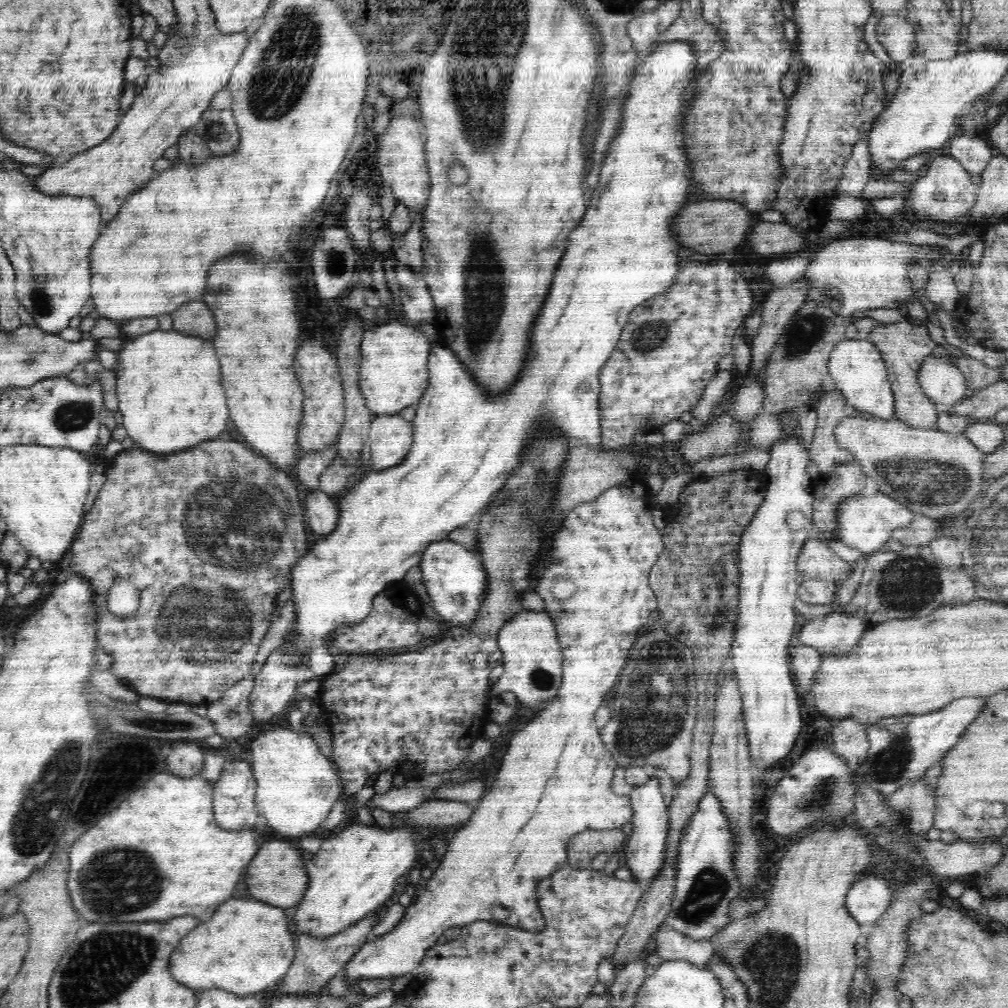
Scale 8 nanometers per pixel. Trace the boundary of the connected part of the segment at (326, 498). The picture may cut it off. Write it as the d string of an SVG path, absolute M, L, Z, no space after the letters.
M320 488L303 491L302 503L305 507L305 519L314 531L314 536L329 535L339 519L339 507L332 502L332 496L324 493Z

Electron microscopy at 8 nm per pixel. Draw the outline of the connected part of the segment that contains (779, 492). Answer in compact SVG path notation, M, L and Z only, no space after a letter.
M782 410L776 417L784 425L784 438L780 438L769 449L770 458L764 471L767 478L765 496L756 514L742 533L739 550L739 604L737 628L734 629L734 643L731 647L730 666L736 673L738 689L742 693L743 720L749 740L751 759L758 770L764 772L774 768L782 758L786 758L803 727L800 714L800 700L792 684L790 641L794 636L796 615L794 606L797 602L799 585L796 570L798 555L814 529L813 489L814 479L806 471L811 460L808 449L802 445L800 426L797 421L798 410Z

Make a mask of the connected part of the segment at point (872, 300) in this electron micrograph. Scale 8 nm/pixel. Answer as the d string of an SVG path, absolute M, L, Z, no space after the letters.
M840 238L837 241L832 242L824 246L818 253L814 254L810 258L810 264L808 268L804 270L802 277L806 279L808 283L808 292L806 292L806 300L816 302L816 294L809 292L809 286L812 288L822 288L824 284L826 286L832 286L836 288L842 298L840 298L840 308L836 314L842 317L850 317L853 312L860 312L860 310L872 310L874 308L896 308L898 306L904 309L905 305L912 300L917 300L916 294L912 283L910 283L910 266L919 264L921 268L925 268L930 275L932 273L932 265L938 260L938 255L935 255L933 251L937 246L909 244L908 242L890 242L888 240L881 240L880 238Z

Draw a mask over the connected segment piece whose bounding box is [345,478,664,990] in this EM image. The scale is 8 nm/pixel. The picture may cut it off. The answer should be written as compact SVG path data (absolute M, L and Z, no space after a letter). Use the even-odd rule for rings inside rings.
M626 478L623 482L607 488L601 495L598 495L594 501L583 502L574 507L565 515L564 524L548 538L549 543L547 548L548 550L552 548L550 552L552 552L554 562L546 568L546 572L542 574L541 578L536 579L538 586L536 586L534 593L538 594L544 600L546 604L545 612L550 616L552 623L556 626L556 632L558 632L558 642L560 642L560 648L562 648L562 655L564 656L562 662L562 664L564 664L564 666L562 666L562 668L564 668L564 670L562 670L564 676L562 676L562 684L560 684L562 690L558 690L560 696L556 696L554 700L546 702L543 706L544 710L540 711L532 722L526 724L525 728L517 731L514 736L512 736L509 743L510 746L508 746L508 752L506 752L502 759L500 770L495 777L492 787L489 788L490 791L474 804L473 813L470 815L466 824L454 833L454 838L450 840L446 854L444 854L440 865L432 873L430 879L427 880L427 884L424 886L422 893L416 896L415 901L405 908L404 916L400 922L387 934L376 937L374 941L366 941L360 947L360 950L346 963L345 979L351 988L358 990L358 986L356 985L358 980L369 982L373 978L388 978L388 980L393 981L395 978L398 978L398 976L404 976L404 974L408 974L408 972L413 973L413 971L418 968L420 960L426 956L426 950L430 950L430 948L436 944L436 940L438 940L448 928L452 928L453 926L462 927L465 924L485 921L486 924L495 923L527 931L541 931L544 928L544 917L542 917L542 911L540 911L540 907L538 907L537 903L537 884L542 878L554 874L558 868L567 865L566 850L568 850L568 840L588 829L599 831L613 828L622 829L622 826L633 818L633 810L629 804L631 802L630 797L628 795L619 796L612 789L612 777L614 770L618 768L618 764L616 764L616 760L614 760L610 752L606 750L595 718L598 708L603 705L602 700L604 700L606 692L610 692L612 686L618 682L618 674L620 674L620 670L622 670L622 666L624 666L624 662L626 662L628 650L632 648L632 644L634 644L634 640L636 640L638 628L640 628L642 624L646 624L650 612L657 609L657 597L654 596L654 592L652 592L652 588L650 588L650 584L648 584L648 576L650 576L652 566L656 564L659 556L663 553L664 545L661 531L656 528L654 521L652 521L652 509L651 496L644 482L641 482L637 478L633 480ZM560 580L564 580L562 588L566 586L568 590L574 592L572 596L566 598L568 602L558 602L558 600L562 600L562 598L560 598L560 592L564 592L564 590L560 590ZM494 905L500 905L509 910L509 916L500 923L494 919L494 914L490 912Z

